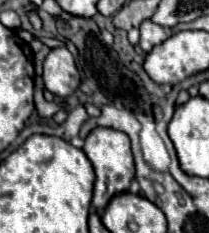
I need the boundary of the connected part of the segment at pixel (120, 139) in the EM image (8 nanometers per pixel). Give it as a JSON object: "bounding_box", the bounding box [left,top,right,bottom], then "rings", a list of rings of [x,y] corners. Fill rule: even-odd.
{"bounding_box":[83,127,135,211],"rings":[[[95,127],[83,145],[85,155],[89,157],[89,161],[93,163],[95,169],[95,189],[93,189],[93,207],[97,211],[103,211],[103,207],[109,203],[109,199],[117,193],[123,193],[129,189],[129,183],[135,175],[135,165],[133,165],[133,157],[131,157],[131,145],[129,145],[129,137],[123,131],[111,129],[111,127]]]}

